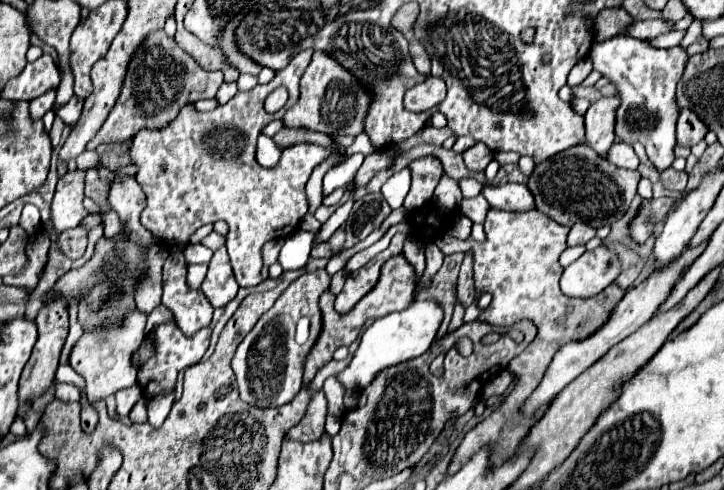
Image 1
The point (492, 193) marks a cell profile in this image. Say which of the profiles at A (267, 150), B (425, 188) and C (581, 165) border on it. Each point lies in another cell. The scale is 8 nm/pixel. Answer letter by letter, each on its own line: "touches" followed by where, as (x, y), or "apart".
A: apart
B: apart
C: touches (531, 194)

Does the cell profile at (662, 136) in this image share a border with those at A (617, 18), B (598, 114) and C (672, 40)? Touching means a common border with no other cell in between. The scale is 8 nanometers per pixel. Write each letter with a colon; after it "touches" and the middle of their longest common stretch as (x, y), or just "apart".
A: touches (609, 38)
B: touches (615, 113)
C: touches (660, 48)

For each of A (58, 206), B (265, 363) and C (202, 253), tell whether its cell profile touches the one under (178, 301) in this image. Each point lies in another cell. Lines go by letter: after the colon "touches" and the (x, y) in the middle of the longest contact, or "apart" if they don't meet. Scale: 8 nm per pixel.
A: apart
B: apart
C: touches (185, 257)

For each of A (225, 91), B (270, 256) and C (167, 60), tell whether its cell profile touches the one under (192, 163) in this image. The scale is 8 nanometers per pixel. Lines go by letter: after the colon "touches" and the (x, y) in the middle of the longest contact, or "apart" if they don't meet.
A: touches (228, 100)
B: touches (264, 244)
C: touches (164, 126)

